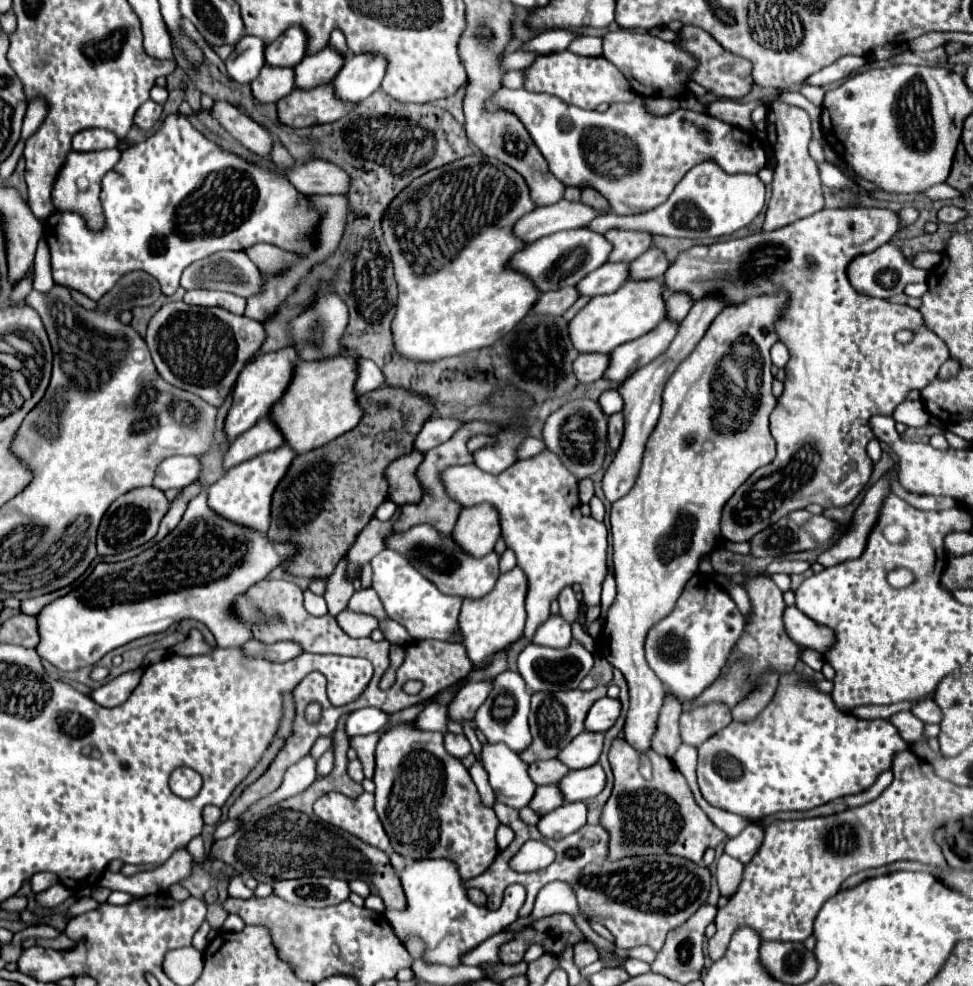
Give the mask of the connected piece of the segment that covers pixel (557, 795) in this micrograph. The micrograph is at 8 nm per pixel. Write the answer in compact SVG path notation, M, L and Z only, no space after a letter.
M545 785L545 787L537 787L535 791L535 799L529 803L529 807L539 813L545 815L557 807L561 807L565 803L565 797L561 793L561 789L557 785Z

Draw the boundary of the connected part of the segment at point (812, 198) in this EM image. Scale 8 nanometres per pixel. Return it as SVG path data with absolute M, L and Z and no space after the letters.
M771 103L767 107L767 141L773 147L777 165L773 169L773 193L765 211L763 231L773 231L785 227L797 219L809 217L825 207L823 193L821 193L821 177L819 177L819 163L811 159L807 145L811 141L811 119L809 115L787 103Z

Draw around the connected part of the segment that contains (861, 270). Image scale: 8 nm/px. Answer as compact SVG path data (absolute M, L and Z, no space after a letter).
M885 243L885 245L881 245L879 249L871 251L871 253L855 257L847 265L847 277L849 277L851 287L857 293L877 297L877 299L889 299L893 295L903 293L905 285L909 285L909 283L925 283L927 271L911 267L911 263L905 259L905 255L901 253L901 249L895 243Z

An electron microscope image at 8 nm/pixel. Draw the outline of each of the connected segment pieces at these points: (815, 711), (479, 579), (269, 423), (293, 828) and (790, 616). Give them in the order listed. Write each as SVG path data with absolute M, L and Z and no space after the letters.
M793 671L793 673L785 673L779 677L779 685L777 685L777 691L773 695L773 699L769 701L769 705L751 721L731 721L723 731L715 733L713 737L709 737L703 745L697 747L699 749L699 765L697 765L697 777L699 777L699 789L705 797L707 803L711 803L713 807L719 807L719 809L725 809L725 811L731 811L731 813L737 813L745 819L749 819L751 823L757 823L761 821L763 817L767 815L775 815L779 811L807 811L807 809L813 809L813 807L819 807L819 805L825 805L829 801L835 801L839 797L847 797L847 795L855 795L855 793L861 793L865 789L869 789L875 779L891 769L891 763L893 763L893 757L905 749L909 749L909 745L899 737L899 731L889 723L889 719L873 719L873 721L863 721L863 719L857 719L849 713L843 713L835 707L833 699L829 693L823 693L815 687L815 681Z
M419 523L403 533L393 533L385 539L385 547L391 551L397 551L405 555L411 565L421 571L431 583L437 585L437 589L445 595L457 595L457 597L471 597L479 599L487 591L491 591L499 579L499 555L489 553L479 559L471 559L463 563L463 549L453 541L451 535L441 535L433 525Z
M263 417L231 443L225 455L225 469L231 469L243 461L249 461L265 451L273 451L283 443L285 443L285 437L279 431L279 427L273 423L273 419Z
M341 717L337 731L333 735L335 745L335 767L329 775L317 779L307 791L289 797L277 807L267 809L265 817L249 817L229 839L215 841L211 847L211 857L219 859L227 865L231 865L237 873L243 877L255 877L259 883L275 883L283 879L299 879L299 877L335 877L335 879L361 879L367 885L371 885L371 893L379 895L385 901L387 909L405 907L405 893L401 891L401 881L395 873L395 869L389 863L389 857L375 847L369 847L367 843L361 843L357 837L349 835L347 831L341 831L339 827L333 827L313 813L313 803L329 793L337 791L347 797L357 797L363 793L363 787L355 783L347 775L347 749L349 739L345 739L345 717Z
M787 607L783 621L789 637L795 639L795 643L815 649L821 655L825 655L825 651L829 651L835 643L835 633L829 627L815 623L805 613L797 611L797 607Z

